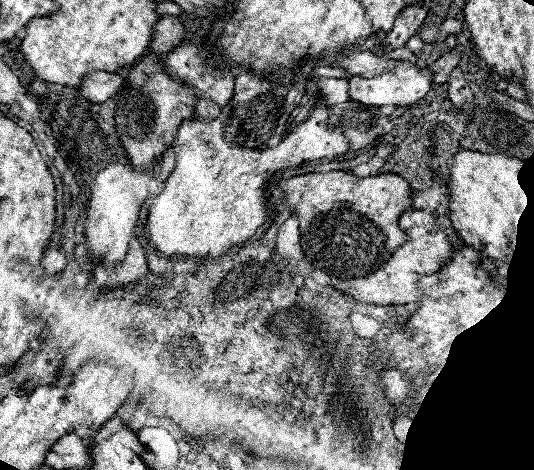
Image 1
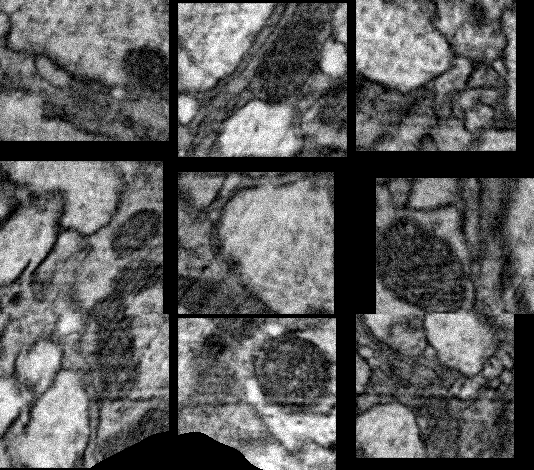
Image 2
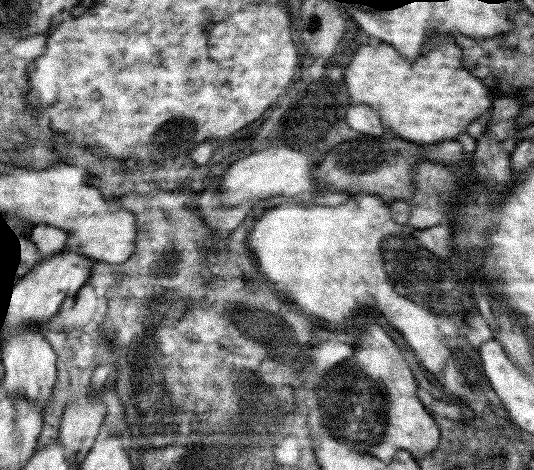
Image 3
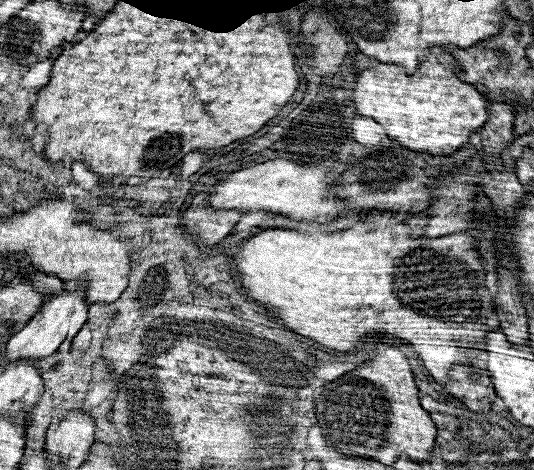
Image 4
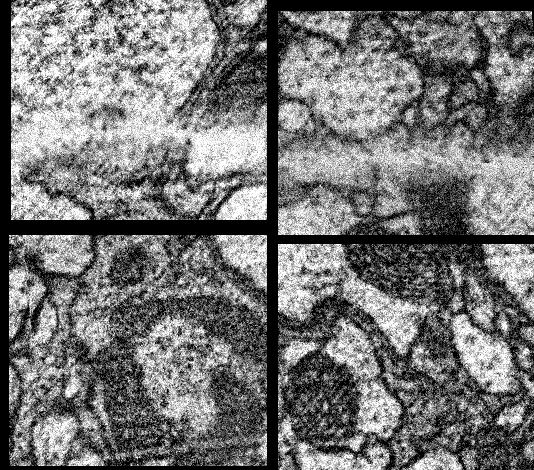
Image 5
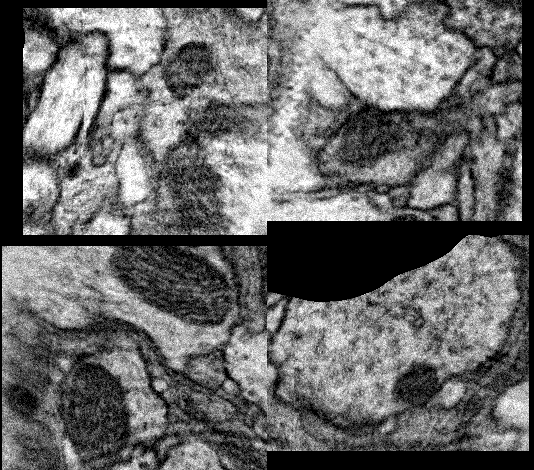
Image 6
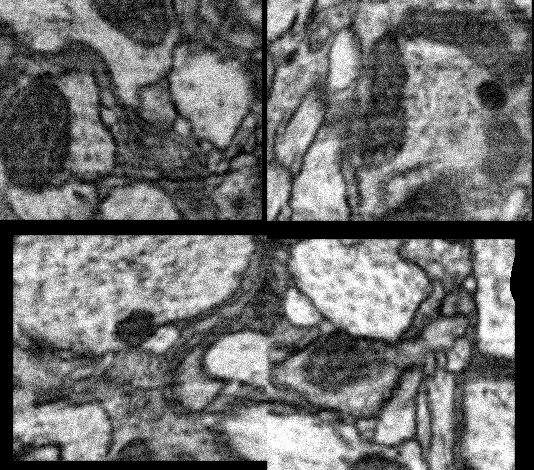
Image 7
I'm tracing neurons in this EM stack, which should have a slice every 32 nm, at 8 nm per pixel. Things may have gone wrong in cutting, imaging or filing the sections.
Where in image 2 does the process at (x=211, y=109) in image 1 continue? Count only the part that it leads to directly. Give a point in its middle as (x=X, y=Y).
(x=401, y=188)

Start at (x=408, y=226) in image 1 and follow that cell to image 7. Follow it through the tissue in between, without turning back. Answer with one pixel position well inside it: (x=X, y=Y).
(x=75, y=206)

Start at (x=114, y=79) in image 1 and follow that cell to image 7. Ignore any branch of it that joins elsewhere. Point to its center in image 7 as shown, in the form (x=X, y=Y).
(x=300, y=310)

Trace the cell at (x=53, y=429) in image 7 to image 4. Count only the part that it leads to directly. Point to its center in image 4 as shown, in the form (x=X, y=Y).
(x=107, y=269)

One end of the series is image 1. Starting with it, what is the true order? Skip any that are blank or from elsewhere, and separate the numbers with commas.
1, 3, 5, 4, 2, 6, 7

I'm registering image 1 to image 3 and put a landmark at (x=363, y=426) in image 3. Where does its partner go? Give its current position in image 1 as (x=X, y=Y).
(x=364, y=244)

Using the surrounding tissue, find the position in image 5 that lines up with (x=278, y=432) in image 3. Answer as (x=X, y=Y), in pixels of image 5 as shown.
(x=254, y=430)

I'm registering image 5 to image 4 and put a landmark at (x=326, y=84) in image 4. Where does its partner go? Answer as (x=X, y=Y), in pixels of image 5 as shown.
(x=248, y=33)

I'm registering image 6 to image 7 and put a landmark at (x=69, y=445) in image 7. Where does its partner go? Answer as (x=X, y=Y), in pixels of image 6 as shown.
(x=119, y=34)

